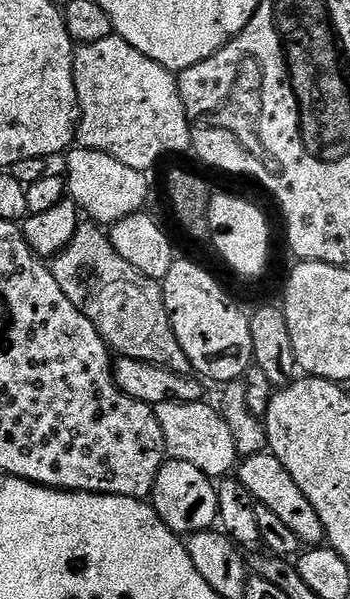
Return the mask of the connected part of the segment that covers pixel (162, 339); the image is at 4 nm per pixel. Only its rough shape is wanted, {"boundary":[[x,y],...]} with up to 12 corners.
{"boundary":[[78,224],[51,268],[114,354],[190,372],[160,281]]}

